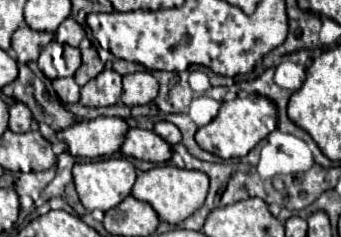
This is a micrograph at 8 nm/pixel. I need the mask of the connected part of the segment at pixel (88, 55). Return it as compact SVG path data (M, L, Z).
M89 40L81 42L81 54L83 54L83 64L81 68L75 72L75 82L79 86L87 84L91 78L95 78L101 70L103 70L103 62L97 56L97 50L91 46Z

